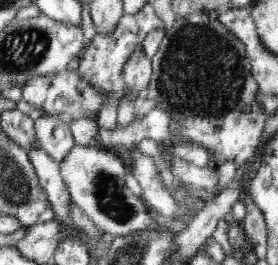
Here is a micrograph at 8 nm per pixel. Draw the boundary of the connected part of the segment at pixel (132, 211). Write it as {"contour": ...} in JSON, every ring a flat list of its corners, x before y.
{"contour":[[75,144,58,163,64,185,69,189,73,203,92,220,94,226,110,238,127,236,143,229,169,229,158,225,148,214,145,205,125,186,126,165,114,151]]}

